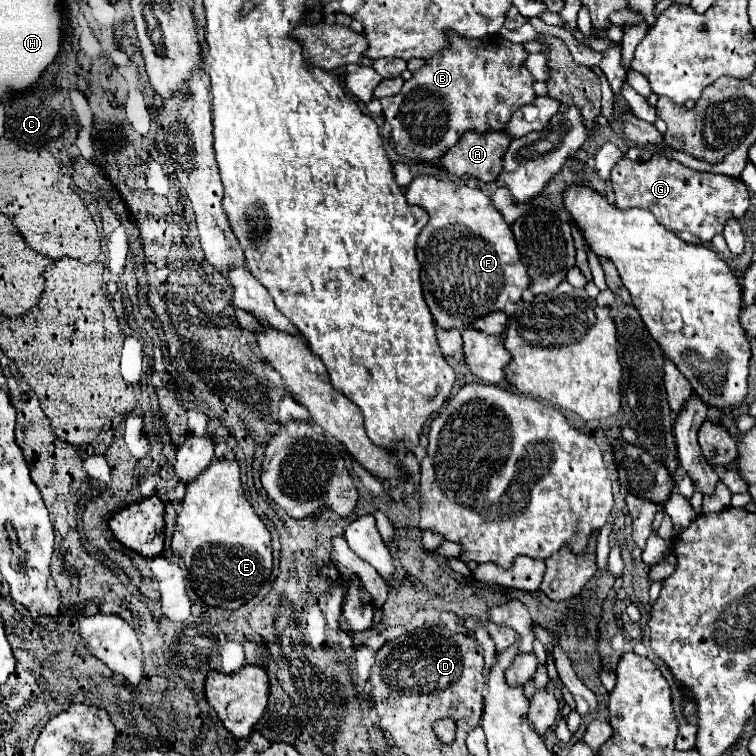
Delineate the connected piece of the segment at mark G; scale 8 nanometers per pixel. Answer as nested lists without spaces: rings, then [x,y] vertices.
[[[653,154],[651,160],[629,160],[623,158],[617,162],[617,166],[611,172],[611,182],[613,182],[613,190],[615,190],[615,206],[617,208],[643,208],[649,210],[659,224],[665,224],[665,228],[669,228],[671,232],[683,232],[689,230],[691,234],[699,236],[701,240],[709,240],[715,234],[721,234],[727,220],[731,218],[741,218],[747,208],[749,208],[749,192],[747,186],[743,184],[743,180],[733,178],[733,176],[723,176],[723,174],[709,174],[709,172],[695,172],[683,164],[679,164],[677,160],[669,160],[665,156]]]

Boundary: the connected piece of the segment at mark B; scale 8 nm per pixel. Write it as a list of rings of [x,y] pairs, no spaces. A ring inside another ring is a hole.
[[[457,32],[449,36],[449,48],[431,56],[423,68],[413,72],[413,78],[407,80],[397,96],[383,98],[383,118],[391,124],[391,136],[395,140],[395,150],[399,156],[405,156],[415,162],[433,162],[437,164],[439,158],[457,144],[463,132],[495,132],[503,130],[513,112],[525,104],[535,100],[533,82],[535,78],[523,66],[527,52],[523,44],[513,44],[503,40],[501,36],[485,36],[485,40],[465,40],[459,38]]]

